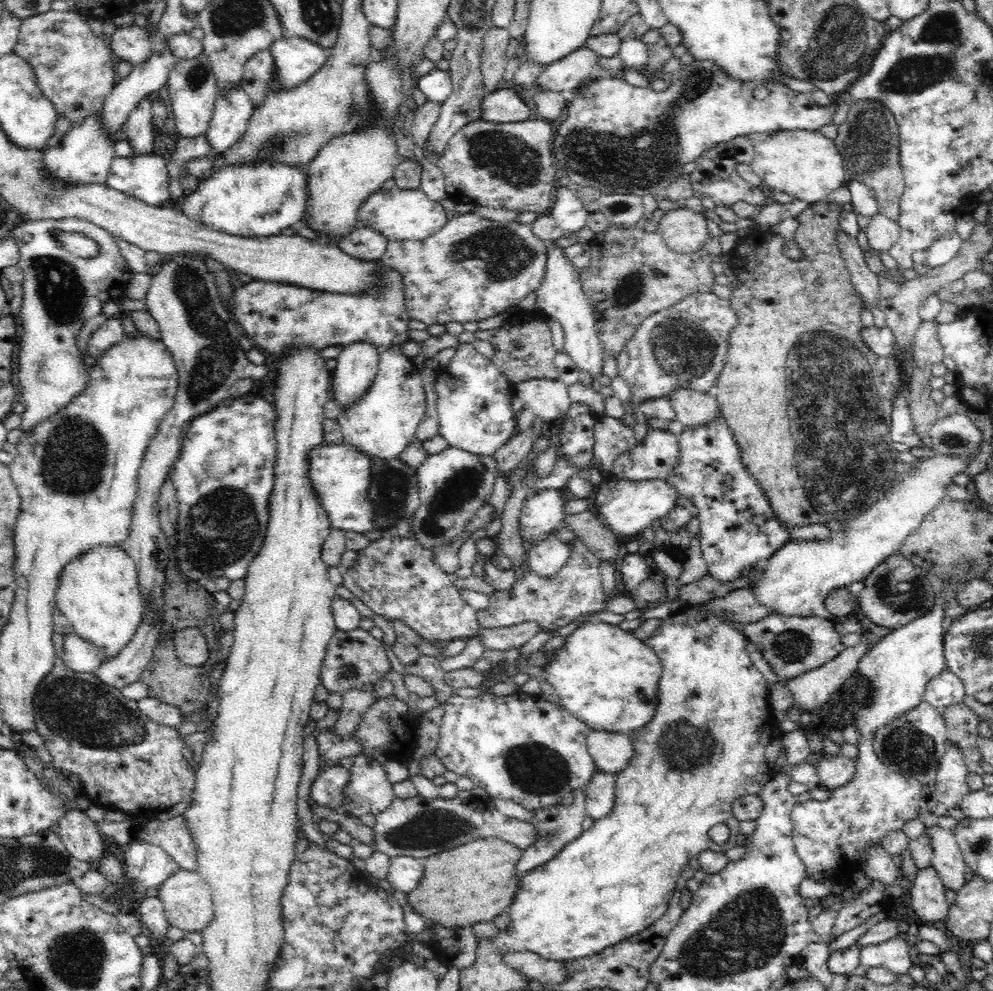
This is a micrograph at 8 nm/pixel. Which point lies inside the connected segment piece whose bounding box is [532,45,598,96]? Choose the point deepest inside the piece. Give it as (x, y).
(563, 76)

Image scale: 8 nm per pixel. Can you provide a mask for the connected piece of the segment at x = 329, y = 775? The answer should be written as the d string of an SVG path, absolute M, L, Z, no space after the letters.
M331 766L320 770L309 795L320 806L327 806L332 810L341 811L342 790L350 780L350 770L342 766Z

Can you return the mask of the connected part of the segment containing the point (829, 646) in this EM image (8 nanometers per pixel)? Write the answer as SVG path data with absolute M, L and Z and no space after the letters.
M770 612L760 622L743 625L748 642L762 653L780 681L786 682L831 662L845 650L841 641L843 636L836 632L835 623L836 619L825 613L822 616L800 617Z

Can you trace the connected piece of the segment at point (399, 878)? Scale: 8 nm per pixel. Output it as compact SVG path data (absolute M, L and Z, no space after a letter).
M397 856L391 859L391 865L385 879L392 885L392 888L407 893L418 886L423 874L422 859L413 856Z

